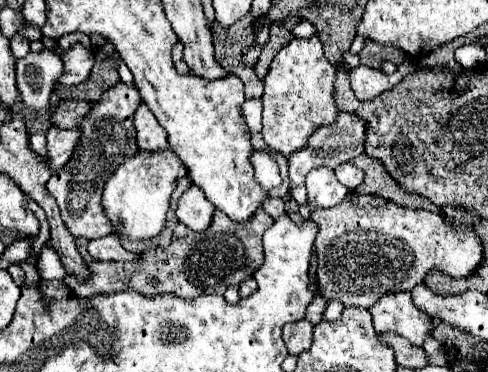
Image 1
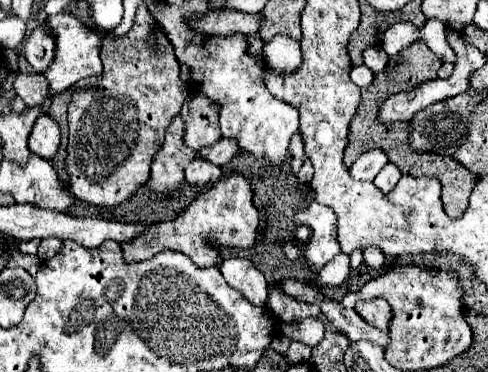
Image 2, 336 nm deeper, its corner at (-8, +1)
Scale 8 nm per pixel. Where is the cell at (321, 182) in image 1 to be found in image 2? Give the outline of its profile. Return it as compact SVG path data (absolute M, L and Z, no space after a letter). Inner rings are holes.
M372 149L354 161L350 175L358 181L374 181L374 177L384 165L388 165L388 155L382 149Z

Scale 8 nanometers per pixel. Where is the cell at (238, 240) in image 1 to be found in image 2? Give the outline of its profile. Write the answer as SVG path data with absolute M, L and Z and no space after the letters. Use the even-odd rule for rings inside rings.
M234 173L230 177L220 179L212 189L200 193L194 203L178 215L174 221L168 223L156 223L150 225L148 231L144 233L144 239L136 239L132 247L124 247L124 259L128 261L144 261L150 259L152 255L160 253L160 249L172 249L180 251L188 257L198 267L210 267L220 263L220 253L218 247L252 247L256 241L258 233L258 211L252 203L252 189L248 179L244 179L240 173Z

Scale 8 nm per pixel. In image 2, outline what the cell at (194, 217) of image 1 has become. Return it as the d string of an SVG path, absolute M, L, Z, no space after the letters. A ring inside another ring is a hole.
M196 157L192 159L192 163L186 167L186 181L190 185L206 185L206 183L214 183L218 181L218 177L222 175L220 167L202 159L202 157Z

